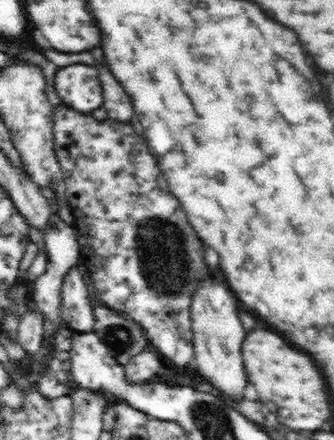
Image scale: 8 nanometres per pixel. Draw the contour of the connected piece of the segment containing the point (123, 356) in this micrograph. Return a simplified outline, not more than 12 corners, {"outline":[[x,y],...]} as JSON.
{"outline":[[101,303],[93,332],[126,364],[149,346],[145,330]]}

